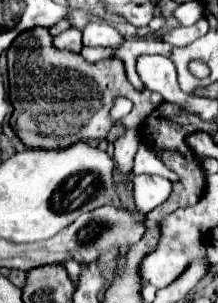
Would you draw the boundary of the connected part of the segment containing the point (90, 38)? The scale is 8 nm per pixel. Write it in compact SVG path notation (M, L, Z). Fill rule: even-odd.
M89 22L83 28L83 44L85 46L109 46L119 48L123 44L123 36L105 22Z

